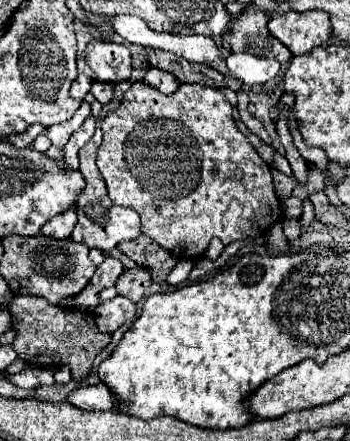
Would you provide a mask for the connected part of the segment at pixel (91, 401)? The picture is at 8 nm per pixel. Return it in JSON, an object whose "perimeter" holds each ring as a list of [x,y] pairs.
{"perimeter":[[[105,383],[99,385],[87,385],[87,387],[79,387],[77,391],[73,391],[69,395],[69,403],[73,403],[75,407],[81,407],[85,411],[113,411],[117,409],[121,403],[111,395],[109,387],[105,387]]]}

